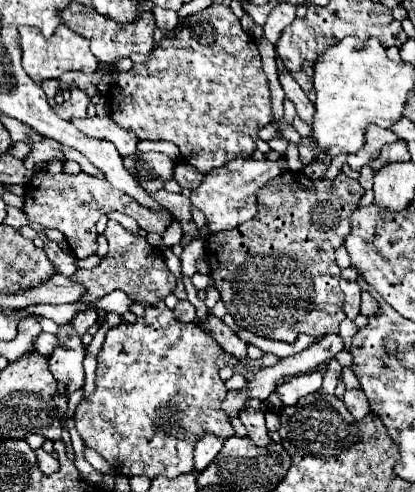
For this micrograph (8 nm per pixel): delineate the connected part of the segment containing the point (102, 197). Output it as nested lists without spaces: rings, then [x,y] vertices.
[[[39,170],[25,186],[25,208],[23,210],[29,218],[29,222],[39,222],[47,228],[57,228],[59,232],[63,232],[65,240],[71,246],[71,252],[77,258],[87,258],[87,256],[95,254],[95,250],[97,250],[95,224],[103,214],[109,214],[113,210],[133,216],[137,220],[139,228],[143,228],[145,232],[163,234],[167,230],[167,226],[171,224],[169,212],[149,210],[149,208],[141,206],[135,198],[129,198],[129,194],[121,194],[121,190],[109,186],[109,182],[105,178],[89,176],[83,172],[79,172],[77,176],[67,176],[63,172],[49,176],[47,170]]]

